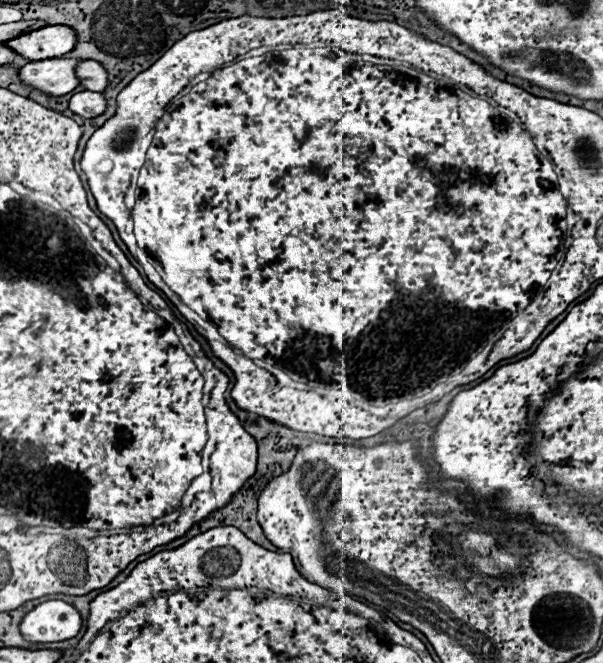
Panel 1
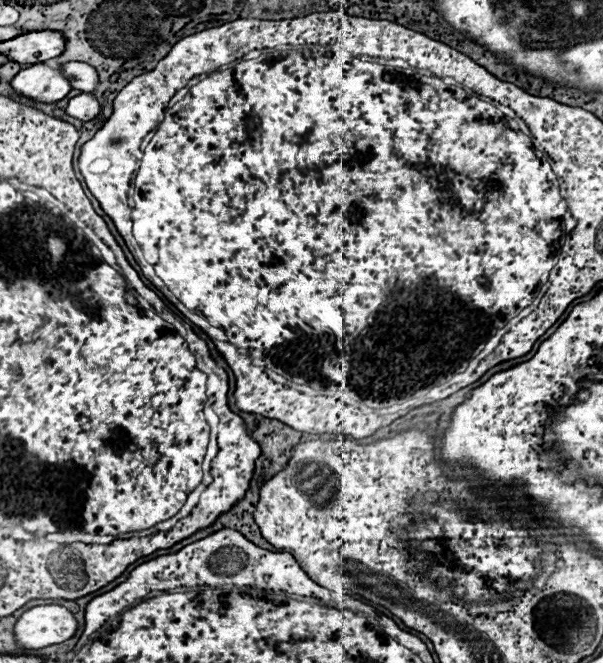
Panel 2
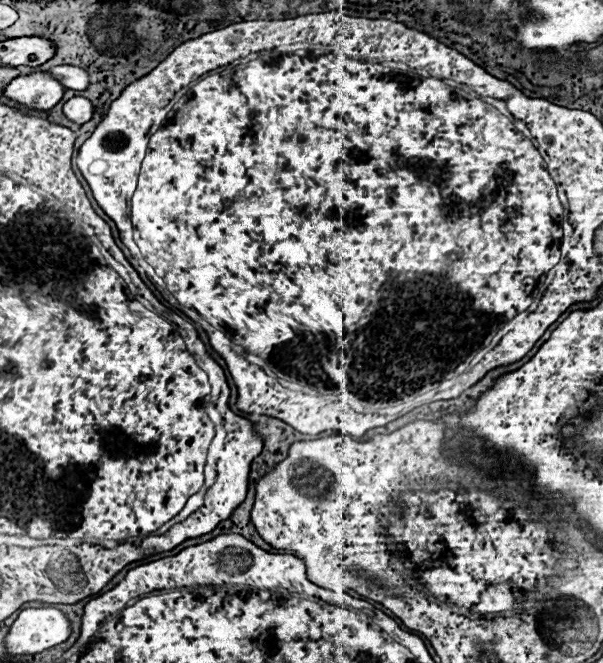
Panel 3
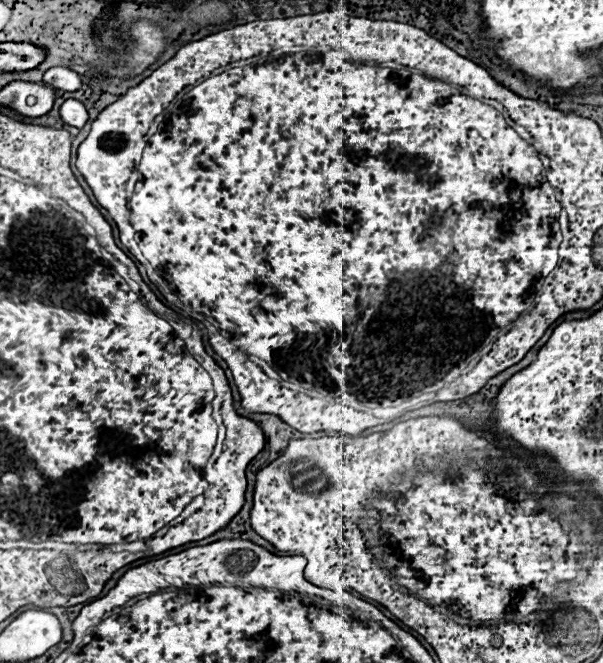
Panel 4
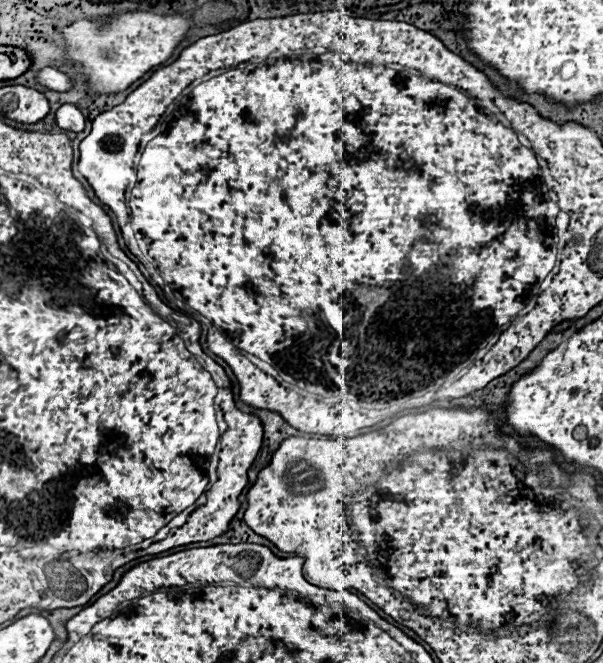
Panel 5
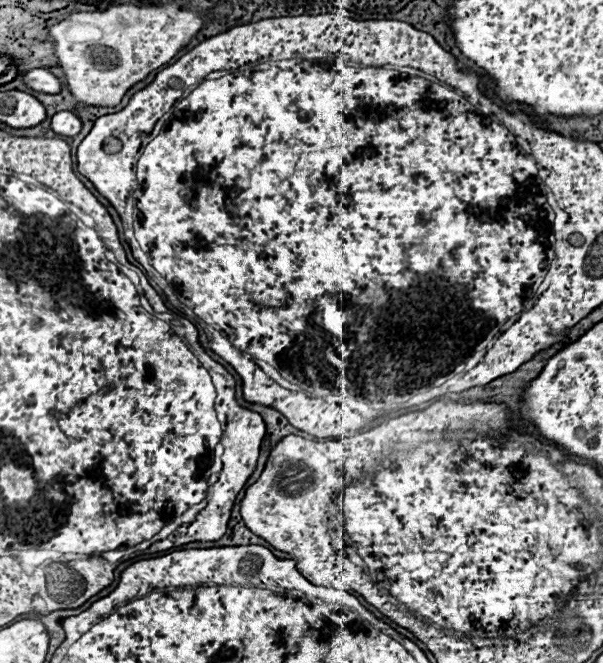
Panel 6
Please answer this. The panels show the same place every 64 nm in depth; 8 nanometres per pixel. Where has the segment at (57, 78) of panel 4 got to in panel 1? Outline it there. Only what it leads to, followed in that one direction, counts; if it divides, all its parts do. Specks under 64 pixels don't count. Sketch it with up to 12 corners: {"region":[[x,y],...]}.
{"region":[[84,60],[76,72],[86,90],[106,90],[108,72],[100,62]]}

